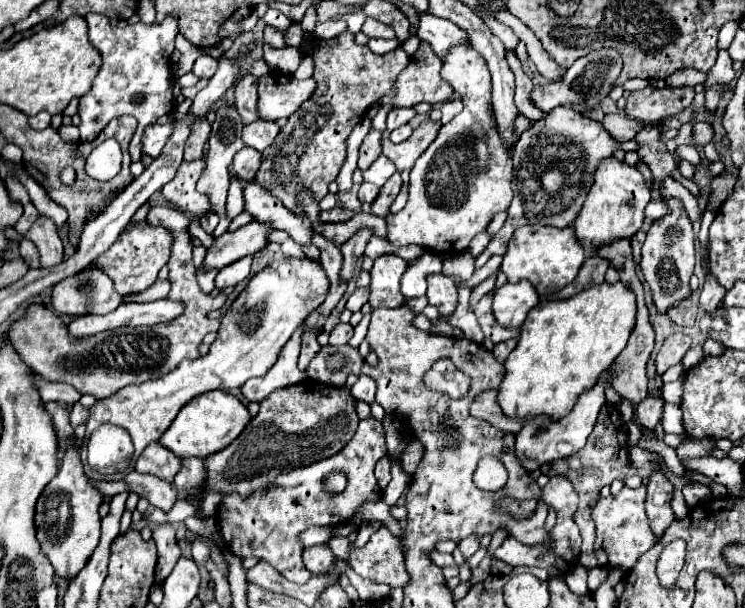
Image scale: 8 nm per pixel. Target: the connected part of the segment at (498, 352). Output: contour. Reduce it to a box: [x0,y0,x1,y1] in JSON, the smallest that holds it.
[494,339,518,363]

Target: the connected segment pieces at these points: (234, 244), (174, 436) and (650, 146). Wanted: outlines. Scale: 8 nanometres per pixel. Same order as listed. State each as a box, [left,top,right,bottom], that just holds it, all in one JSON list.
[[204,221,274,269],[160,391,252,459],[634,125,676,201]]

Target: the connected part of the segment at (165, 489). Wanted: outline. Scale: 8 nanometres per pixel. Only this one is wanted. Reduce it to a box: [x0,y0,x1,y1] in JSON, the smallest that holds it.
[124,471,178,511]

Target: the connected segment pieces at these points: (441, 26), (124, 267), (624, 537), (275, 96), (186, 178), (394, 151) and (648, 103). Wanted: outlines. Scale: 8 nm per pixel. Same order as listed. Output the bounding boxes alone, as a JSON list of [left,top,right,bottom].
[[418,13,470,61],[94,223,170,295],[592,487,656,569],[258,73,316,121],[162,159,212,217],[382,121,442,171],[626,85,694,121]]

